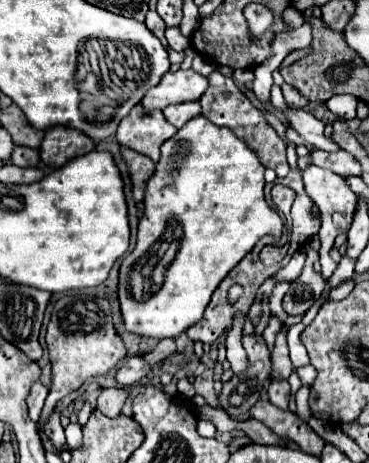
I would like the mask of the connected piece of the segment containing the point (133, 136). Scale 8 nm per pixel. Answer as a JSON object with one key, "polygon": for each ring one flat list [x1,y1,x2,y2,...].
{"polygon":[[137,103,131,113,119,123,117,141,147,155,151,161,157,161,161,143,175,133,177,129,165,119,163,111,147,111,141,103]]}

